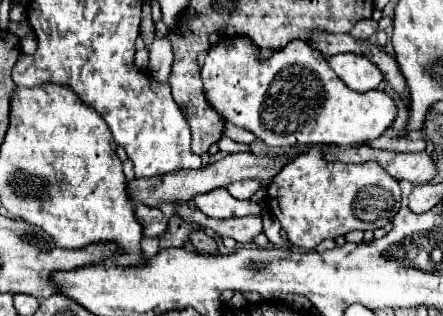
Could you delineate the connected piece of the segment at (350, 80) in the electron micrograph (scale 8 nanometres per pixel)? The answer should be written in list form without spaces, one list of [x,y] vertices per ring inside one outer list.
[[[335,54],[329,58],[329,64],[335,74],[355,92],[375,90],[383,80],[379,68],[359,54]]]

